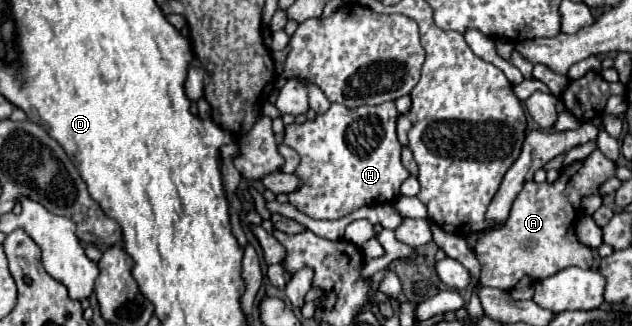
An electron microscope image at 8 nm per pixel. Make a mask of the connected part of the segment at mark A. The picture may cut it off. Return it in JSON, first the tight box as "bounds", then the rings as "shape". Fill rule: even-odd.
{"bounds":[475,150,616,290],"shape":[[[600,150],[588,158],[564,166],[556,182],[524,184],[524,190],[512,202],[512,212],[504,228],[485,233],[475,246],[476,258],[482,266],[480,284],[500,290],[512,290],[524,276],[540,282],[568,266],[590,268],[594,254],[582,246],[574,234],[574,224],[580,218],[580,202],[584,196],[600,194],[598,188],[616,174],[616,162],[608,160]]]}

